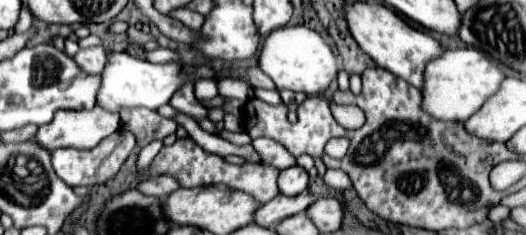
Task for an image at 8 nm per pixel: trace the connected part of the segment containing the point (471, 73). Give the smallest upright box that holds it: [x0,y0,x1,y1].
[421,47,503,121]

